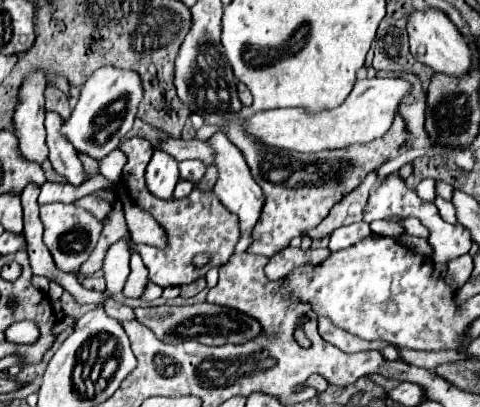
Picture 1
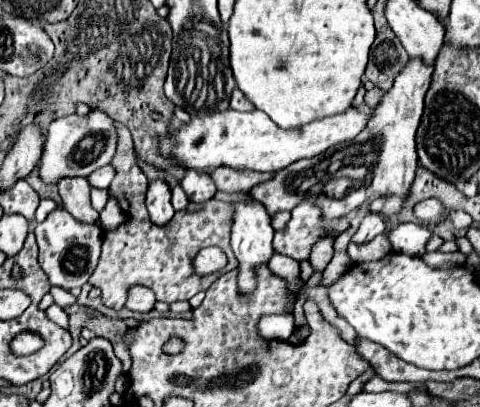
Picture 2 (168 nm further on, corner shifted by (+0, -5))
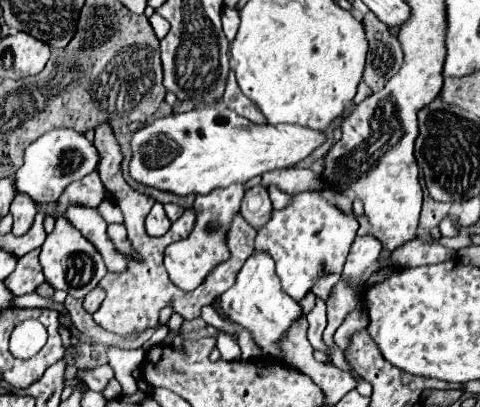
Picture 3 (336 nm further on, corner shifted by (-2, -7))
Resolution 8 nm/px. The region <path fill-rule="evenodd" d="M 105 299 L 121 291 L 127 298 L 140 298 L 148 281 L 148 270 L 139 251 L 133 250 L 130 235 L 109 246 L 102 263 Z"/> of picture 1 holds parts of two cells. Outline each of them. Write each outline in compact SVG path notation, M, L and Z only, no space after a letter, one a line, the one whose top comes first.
M130 235L120 238L109 246L102 263L102 271L106 288L105 299L112 299L115 294L123 291L123 287L129 279L130 252L132 252Z
M139 251L130 252L130 270L122 292L127 298L140 298L148 281L148 270Z

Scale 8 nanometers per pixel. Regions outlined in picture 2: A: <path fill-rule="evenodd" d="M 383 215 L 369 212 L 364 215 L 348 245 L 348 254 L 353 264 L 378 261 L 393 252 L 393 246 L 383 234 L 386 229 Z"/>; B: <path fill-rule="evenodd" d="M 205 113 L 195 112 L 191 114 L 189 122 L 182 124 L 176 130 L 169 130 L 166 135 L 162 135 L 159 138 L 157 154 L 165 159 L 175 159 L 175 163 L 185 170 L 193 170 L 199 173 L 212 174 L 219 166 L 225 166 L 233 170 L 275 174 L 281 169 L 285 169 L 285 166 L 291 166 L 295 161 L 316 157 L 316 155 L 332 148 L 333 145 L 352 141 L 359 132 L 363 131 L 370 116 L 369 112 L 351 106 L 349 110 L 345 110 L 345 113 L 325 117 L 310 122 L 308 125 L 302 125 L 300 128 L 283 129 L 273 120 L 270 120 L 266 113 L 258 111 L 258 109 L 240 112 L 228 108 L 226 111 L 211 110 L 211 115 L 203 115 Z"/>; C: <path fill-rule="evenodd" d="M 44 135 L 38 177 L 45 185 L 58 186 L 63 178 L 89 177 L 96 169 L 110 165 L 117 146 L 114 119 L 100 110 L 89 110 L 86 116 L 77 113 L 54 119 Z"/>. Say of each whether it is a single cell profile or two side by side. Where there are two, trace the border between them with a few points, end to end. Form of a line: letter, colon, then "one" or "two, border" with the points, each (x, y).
A: two, border (382, 234), (377, 234), (363, 244), (350, 242)
B: one
C: one

